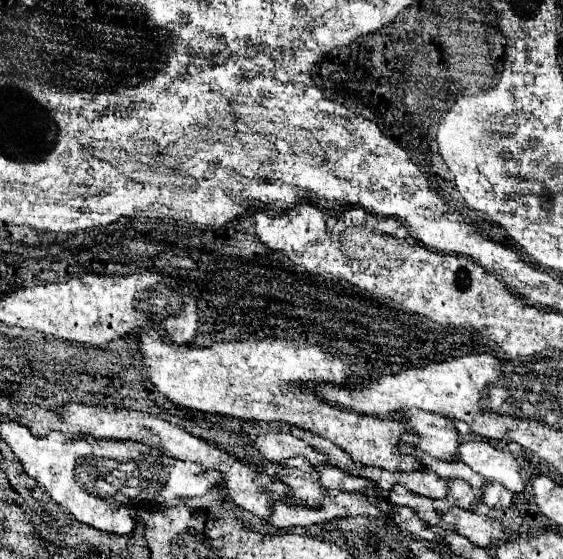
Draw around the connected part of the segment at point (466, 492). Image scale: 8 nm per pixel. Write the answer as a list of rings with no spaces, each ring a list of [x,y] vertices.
[[[447,479],[447,485],[449,485],[447,497],[433,501],[433,507],[437,511],[445,511],[445,509],[449,509],[453,505],[457,505],[461,509],[467,509],[467,511],[471,511],[471,509],[477,507],[479,493],[471,485],[467,485],[461,479]]]

